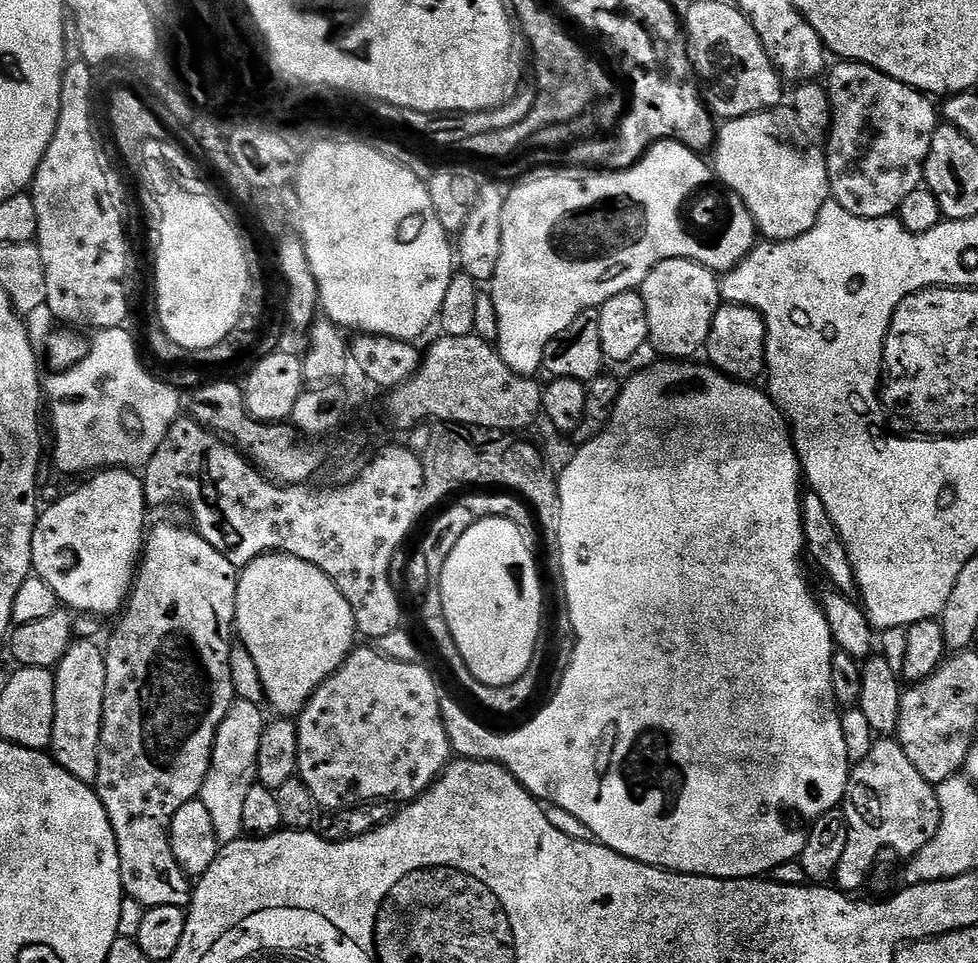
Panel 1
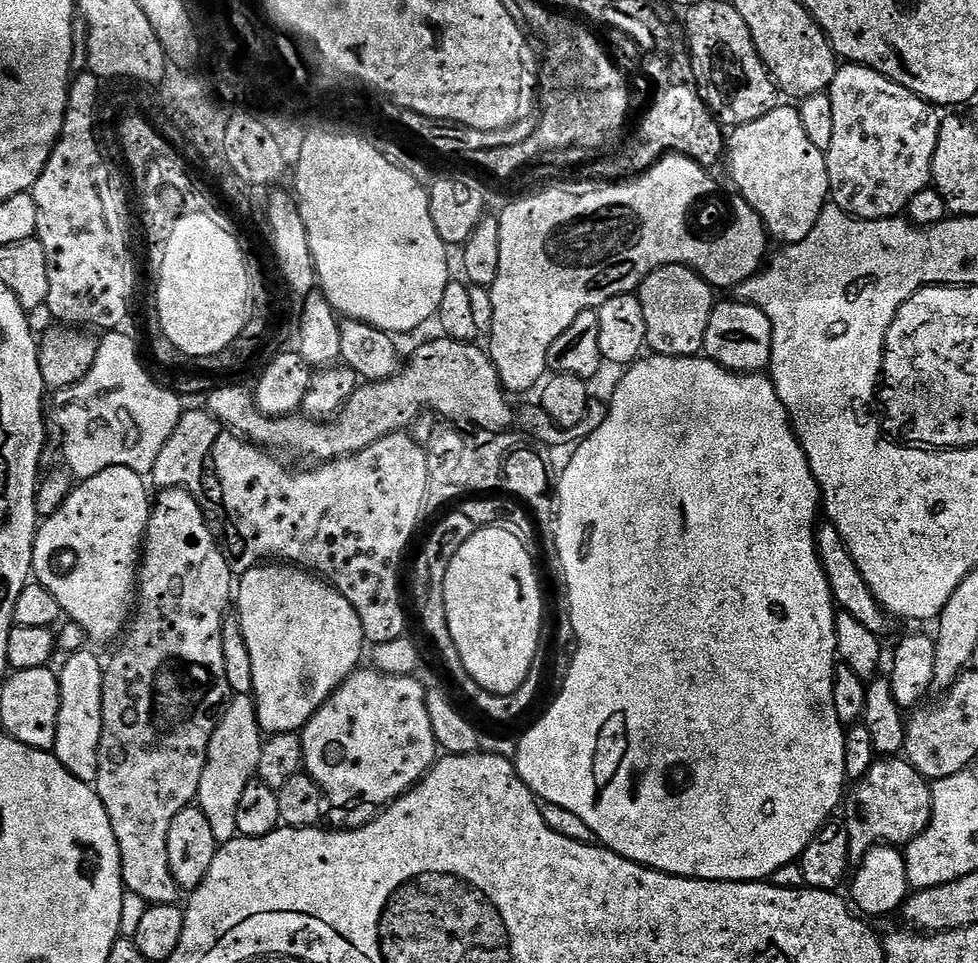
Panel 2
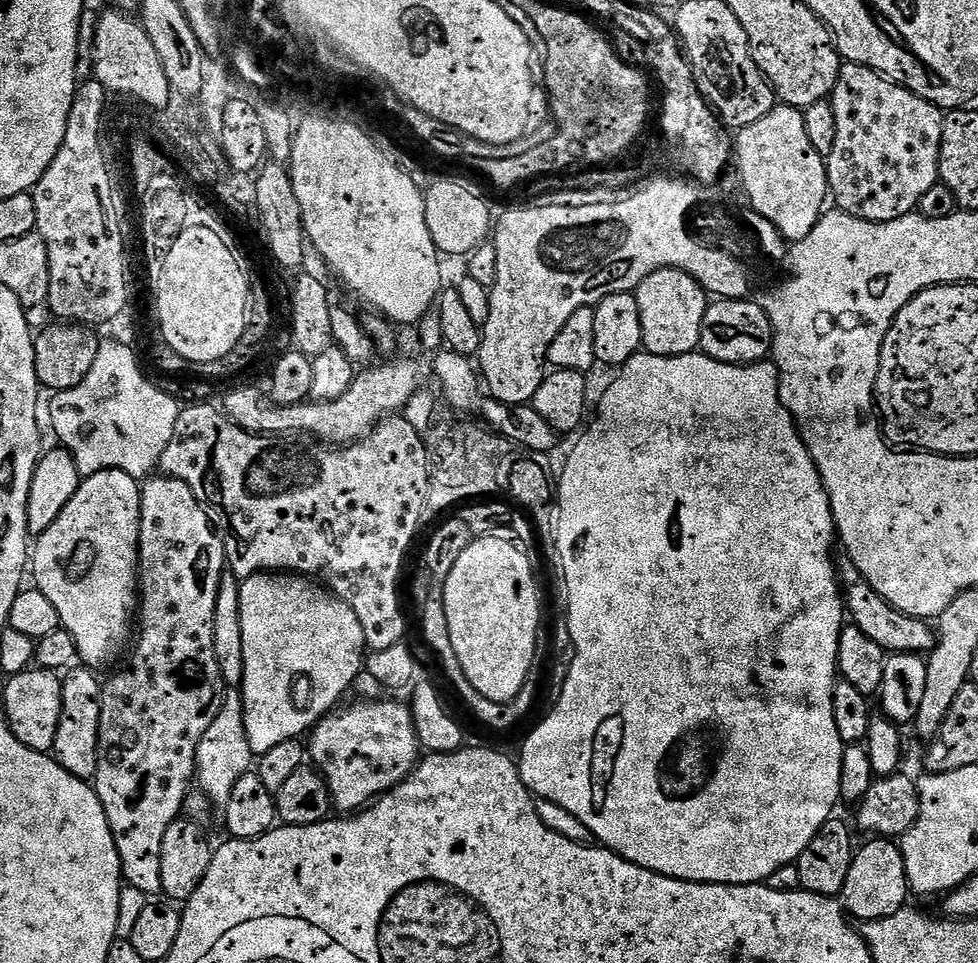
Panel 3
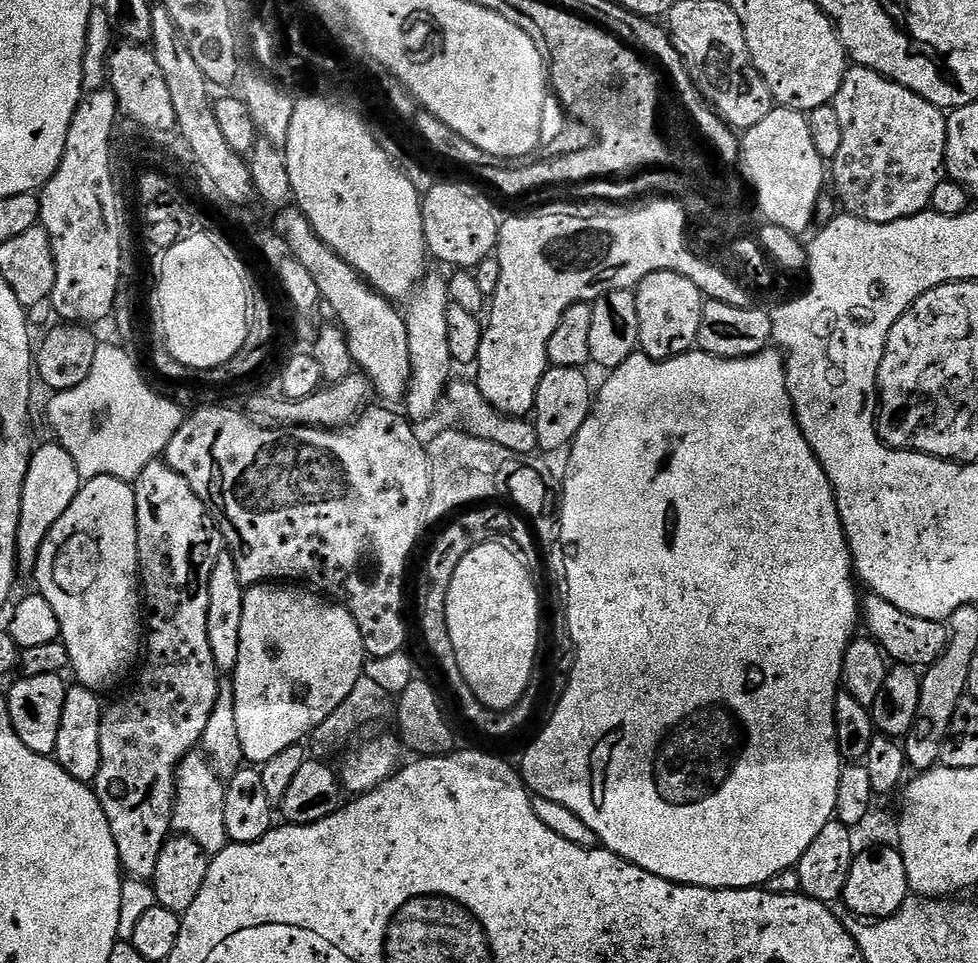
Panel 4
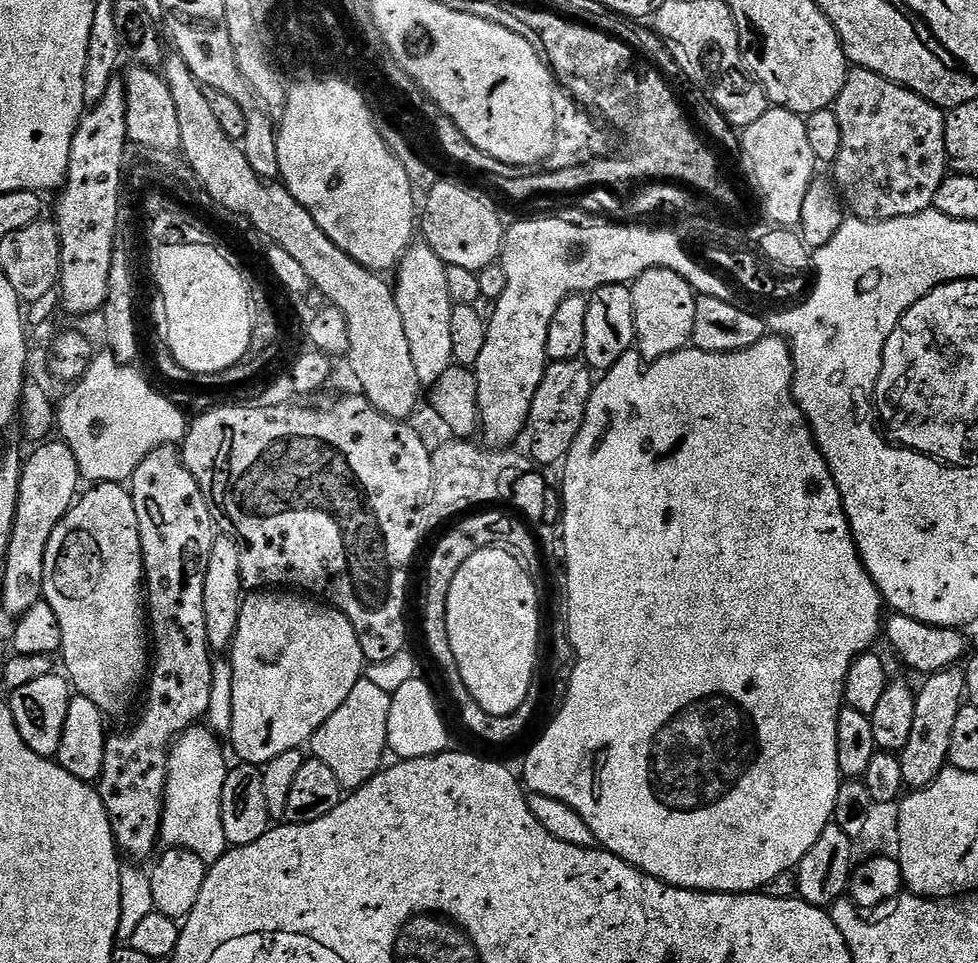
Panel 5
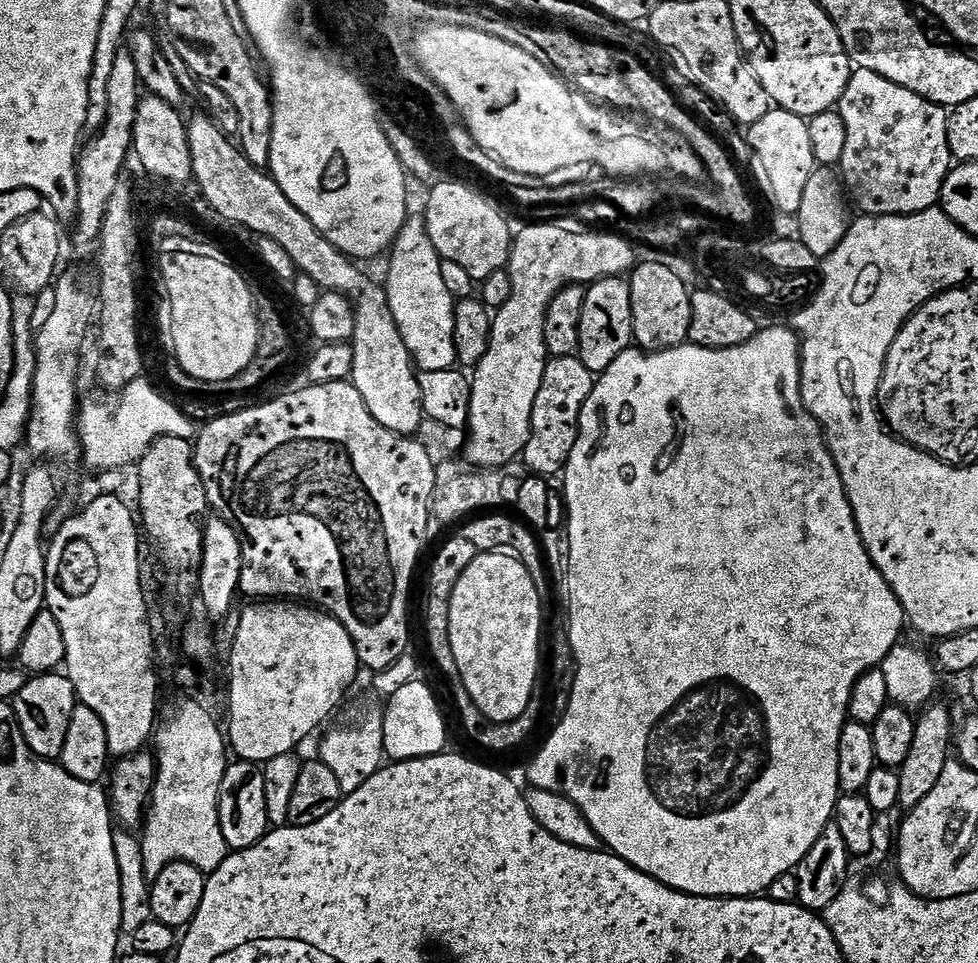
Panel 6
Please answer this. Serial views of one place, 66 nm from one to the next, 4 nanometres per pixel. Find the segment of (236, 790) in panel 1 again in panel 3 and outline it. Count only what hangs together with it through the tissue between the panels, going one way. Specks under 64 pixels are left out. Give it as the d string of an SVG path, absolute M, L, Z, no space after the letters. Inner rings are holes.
M239 689L225 691L222 710L218 712L217 718L214 718L214 722L203 735L203 740L199 742L196 766L196 780L198 786L201 786L201 793L211 805L218 805L218 808L228 804L238 779L253 769L254 753L246 734L243 693Z

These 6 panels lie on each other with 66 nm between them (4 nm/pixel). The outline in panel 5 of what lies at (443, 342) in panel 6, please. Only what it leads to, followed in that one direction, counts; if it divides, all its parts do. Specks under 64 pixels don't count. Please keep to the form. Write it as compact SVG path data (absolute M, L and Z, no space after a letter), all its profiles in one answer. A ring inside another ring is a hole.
M414 242L406 250L394 269L394 291L398 310L402 313L402 327L406 329L406 342L410 342L410 358L414 358L414 370L418 370L421 385L431 386L442 373L454 364L452 351L454 345L450 342L450 314L453 310L450 290L446 287L446 265L438 254L428 244Z

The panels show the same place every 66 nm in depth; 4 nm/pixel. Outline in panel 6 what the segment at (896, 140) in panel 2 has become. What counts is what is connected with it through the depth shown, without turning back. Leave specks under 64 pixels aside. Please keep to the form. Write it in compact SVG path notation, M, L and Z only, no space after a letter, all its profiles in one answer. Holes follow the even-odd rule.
M856 68L852 73L850 82L846 86L846 90L842 94L838 110L842 114L842 122L846 122L846 150L842 153L842 158L838 165L838 172L842 177L842 182L844 178L844 184L848 187L848 192L852 195L853 202L861 208L859 211L863 213L863 215L909 216L910 214L925 212L939 205L944 179L948 177L948 173L951 172L954 167L954 157L950 150L950 142L948 141L949 109L942 107L940 104L930 102L918 94L914 94L914 90L906 90L906 86L898 86L894 82L882 78L882 74L874 74L865 68Z

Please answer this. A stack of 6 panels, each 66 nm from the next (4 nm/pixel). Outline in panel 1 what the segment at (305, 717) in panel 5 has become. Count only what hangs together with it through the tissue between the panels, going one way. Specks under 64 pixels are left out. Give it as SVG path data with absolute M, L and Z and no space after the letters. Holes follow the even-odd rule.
M269 552L266 556L260 556L239 573L234 632L239 643L250 650L250 658L254 658L258 666L267 707L272 707L280 718L299 717L314 690L318 690L330 674L343 666L358 644L354 610L350 610L350 602L342 598L342 590L338 590L336 583L318 566L302 562L302 558L287 556L284 552Z

